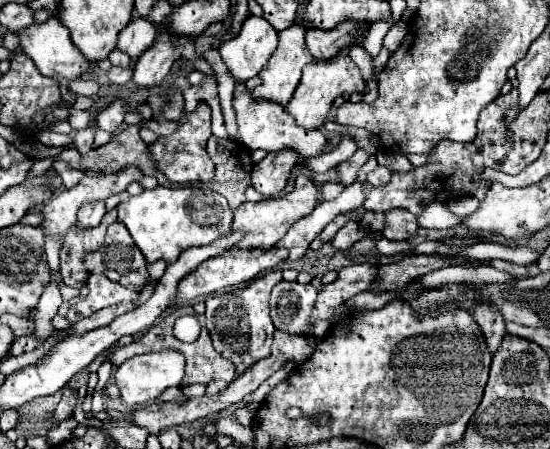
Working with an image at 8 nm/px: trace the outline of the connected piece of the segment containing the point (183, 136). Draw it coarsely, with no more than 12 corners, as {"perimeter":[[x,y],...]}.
{"perimeter":[[200,103],[174,135],[150,145],[174,183],[208,183],[210,107]]}

